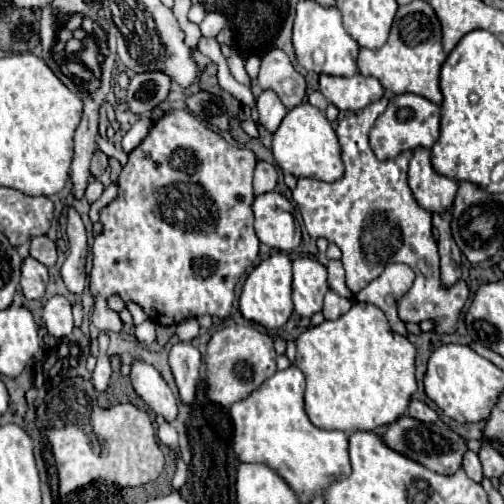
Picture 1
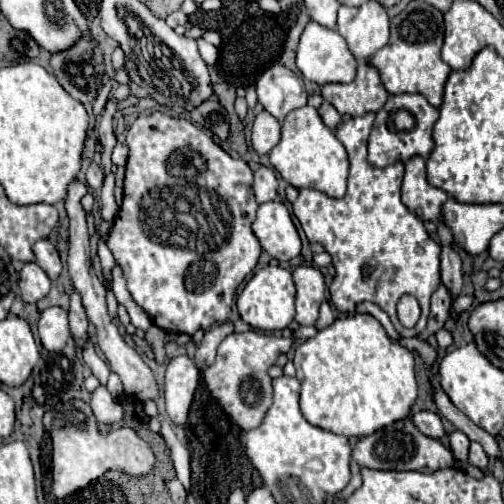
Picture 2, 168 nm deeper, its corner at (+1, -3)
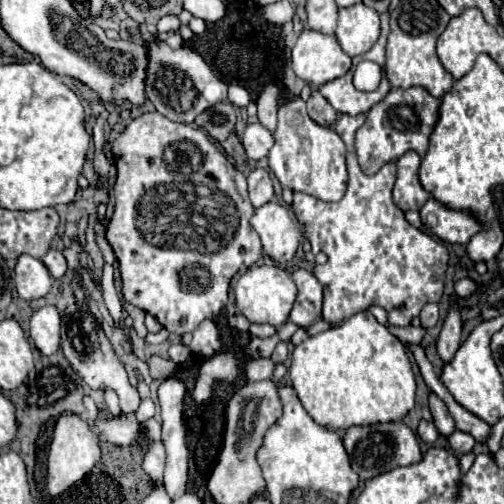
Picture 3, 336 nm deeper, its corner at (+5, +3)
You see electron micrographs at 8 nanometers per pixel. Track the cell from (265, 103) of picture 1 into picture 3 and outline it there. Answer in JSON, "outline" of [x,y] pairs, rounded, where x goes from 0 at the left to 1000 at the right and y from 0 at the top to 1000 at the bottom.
{"outline":[[[514,240],[494,244],[482,268],[482,288],[490,300],[490,312],[502,319],[514,319],[522,312],[530,312],[534,296],[542,292],[542,264],[534,256],[526,256],[526,248],[518,248]]]}

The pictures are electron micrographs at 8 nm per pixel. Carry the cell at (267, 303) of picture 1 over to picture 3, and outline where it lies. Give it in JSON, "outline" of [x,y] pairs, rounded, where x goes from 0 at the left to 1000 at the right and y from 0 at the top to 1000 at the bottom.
{"outline":[[[518,526],[518,530],[498,530],[486,546],[478,546],[462,569],[462,581],[466,581],[470,613],[498,641],[538,641],[554,649],[573,629],[573,617],[589,589],[589,569],[565,534],[550,526]]]}

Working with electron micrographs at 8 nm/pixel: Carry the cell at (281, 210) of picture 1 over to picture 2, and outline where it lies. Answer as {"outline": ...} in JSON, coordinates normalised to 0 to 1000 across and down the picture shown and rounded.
{"outline":[[[554,399],[514,407],[502,462],[518,478],[518,490],[550,518],[577,518],[597,502],[597,474],[573,415]]]}

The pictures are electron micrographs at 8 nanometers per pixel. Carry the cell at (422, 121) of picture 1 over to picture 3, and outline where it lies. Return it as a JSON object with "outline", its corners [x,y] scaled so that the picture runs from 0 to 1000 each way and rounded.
{"outline":[[[839,173],[776,177],[760,200],[736,212],[736,220],[728,224],[728,240],[704,268],[704,296],[720,343],[740,347],[764,323],[788,319],[808,300],[827,300],[831,312],[839,312],[851,292],[859,248],[867,244],[867,216],[871,196],[855,192]]]}

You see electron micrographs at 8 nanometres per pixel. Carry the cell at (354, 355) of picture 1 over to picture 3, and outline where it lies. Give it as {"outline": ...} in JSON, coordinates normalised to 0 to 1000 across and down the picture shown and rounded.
{"outline":[[[732,617],[704,621],[669,649],[593,681],[577,704],[573,748],[581,768],[625,839],[649,851],[692,851],[700,843],[740,843],[796,835],[823,800],[823,748],[800,681],[768,657]]]}

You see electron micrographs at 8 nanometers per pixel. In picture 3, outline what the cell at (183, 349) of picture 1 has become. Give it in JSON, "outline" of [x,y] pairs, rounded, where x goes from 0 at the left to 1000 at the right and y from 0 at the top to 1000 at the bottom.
{"outline":[[[331,748],[315,764],[315,804],[319,804],[319,831],[323,831],[323,879],[331,891],[331,931],[327,931],[327,970],[339,990],[351,990],[367,978],[373,954],[375,893],[369,877],[371,847],[363,833],[365,788],[371,772],[367,760],[351,748]]]}

